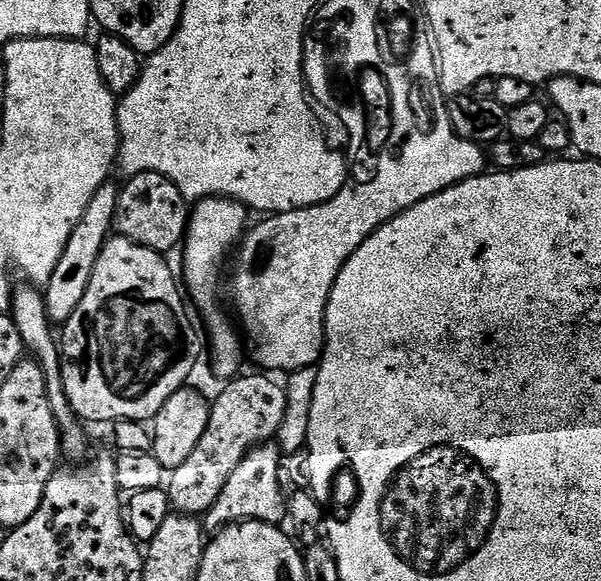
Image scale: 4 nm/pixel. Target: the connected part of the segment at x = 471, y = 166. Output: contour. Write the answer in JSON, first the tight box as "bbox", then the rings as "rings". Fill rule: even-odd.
{"bbox":[231,97,486,374],"rings":[[[423,97],[413,103],[412,109],[396,123],[394,139],[388,148],[389,152],[384,152],[384,160],[380,160],[380,176],[376,176],[372,184],[354,190],[343,188],[334,194],[334,198],[318,206],[269,215],[261,219],[264,220],[261,224],[253,223],[245,231],[235,253],[236,261],[235,256],[231,261],[232,300],[240,315],[239,327],[251,345],[251,355],[253,352],[257,362],[264,367],[261,369],[272,374],[289,374],[319,365],[324,354],[324,315],[328,299],[342,266],[346,266],[354,250],[358,250],[358,246],[362,246],[362,242],[366,242],[366,238],[370,238],[370,234],[377,232],[383,224],[410,210],[410,206],[438,194],[441,188],[479,176],[486,168],[485,149],[456,134],[447,107],[434,110]],[[308,220],[313,220],[316,225],[308,228]]]}

